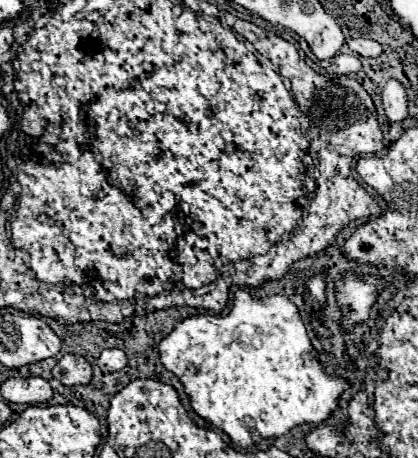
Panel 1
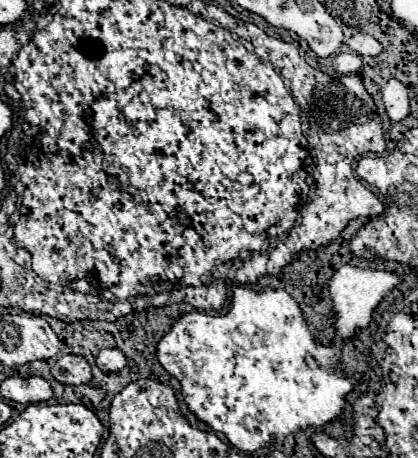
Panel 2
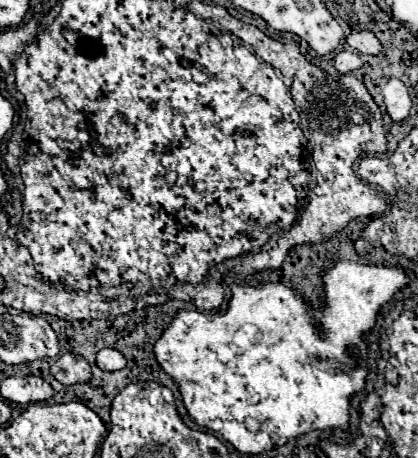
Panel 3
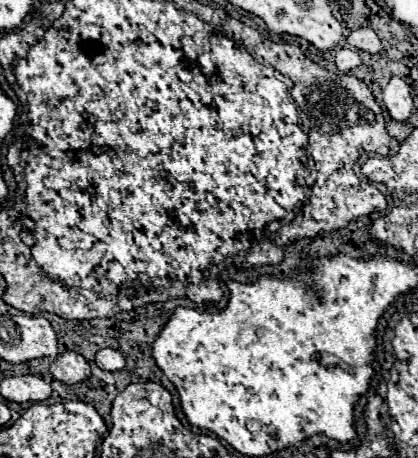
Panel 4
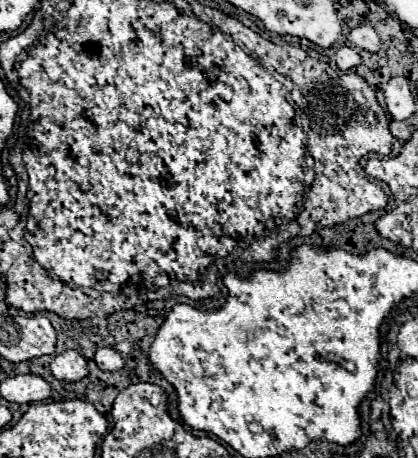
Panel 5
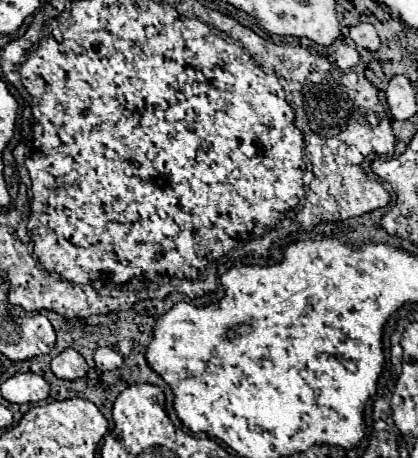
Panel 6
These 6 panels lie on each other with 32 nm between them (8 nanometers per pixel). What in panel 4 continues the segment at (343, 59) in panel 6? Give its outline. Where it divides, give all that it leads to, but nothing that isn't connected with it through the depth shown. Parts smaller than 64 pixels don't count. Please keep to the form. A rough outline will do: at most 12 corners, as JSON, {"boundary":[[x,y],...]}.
{"boundary":[[340,48],[334,56],[336,68],[348,72],[362,64],[358,52]]}

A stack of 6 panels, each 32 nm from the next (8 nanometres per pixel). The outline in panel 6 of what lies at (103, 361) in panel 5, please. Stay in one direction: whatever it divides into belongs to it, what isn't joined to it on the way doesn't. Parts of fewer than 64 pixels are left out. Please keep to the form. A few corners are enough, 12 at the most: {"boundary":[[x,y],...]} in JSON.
{"boundary":[[98,348],[94,362],[100,370],[116,370],[122,356],[112,348]]}

